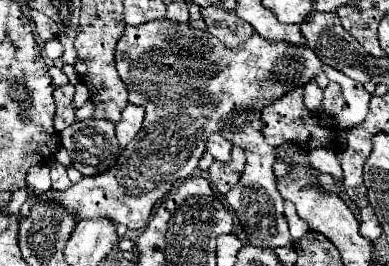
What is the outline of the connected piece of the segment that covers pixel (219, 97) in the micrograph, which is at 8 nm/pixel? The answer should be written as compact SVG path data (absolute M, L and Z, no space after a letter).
M169 20L125 26L125 34L117 42L115 64L121 80L127 84L129 102L145 108L141 134L129 142L119 162L105 174L83 178L67 192L29 190L29 200L57 204L77 218L109 218L113 224L125 224L129 230L143 230L155 202L161 200L175 182L195 174L207 150L207 136L221 132L227 140L245 150L247 160L239 192L231 192L231 208L249 244L271 250L291 246L291 236L283 214L283 198L271 168L275 162L275 148L271 148L261 134L261 106L295 86L305 86L319 70L325 70L329 80L337 82L345 94L345 108L341 110L341 118L335 120L339 136L345 138L347 130L367 116L371 100L363 84L339 70L323 66L307 46L269 44L259 34L253 34L245 48L229 50L209 32Z

